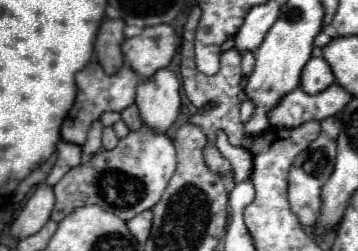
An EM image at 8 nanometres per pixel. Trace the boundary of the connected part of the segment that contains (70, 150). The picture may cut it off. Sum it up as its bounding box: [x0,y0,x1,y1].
[45,140,81,186]

